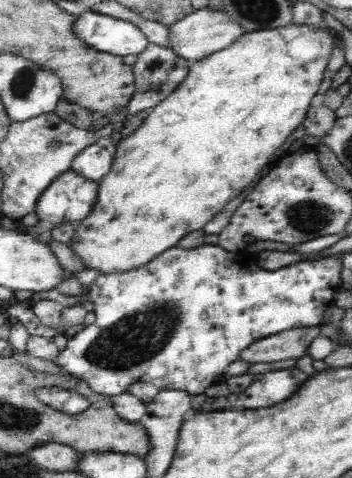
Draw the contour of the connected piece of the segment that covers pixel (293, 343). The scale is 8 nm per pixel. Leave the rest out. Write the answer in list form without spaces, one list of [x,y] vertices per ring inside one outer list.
[[[292,327],[275,335],[256,340],[240,352],[239,358],[249,363],[278,362],[278,360],[299,359],[308,355],[308,346],[320,336],[318,327]]]

